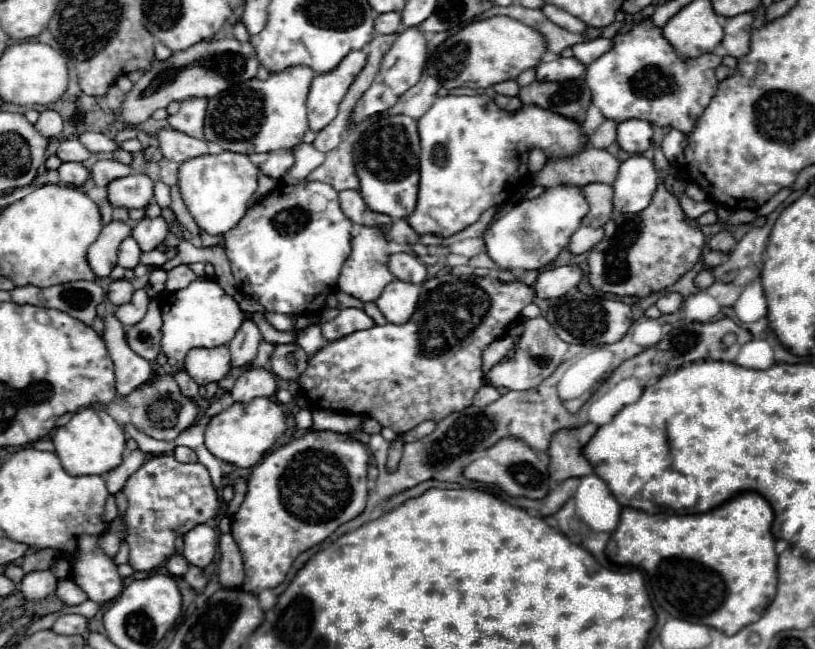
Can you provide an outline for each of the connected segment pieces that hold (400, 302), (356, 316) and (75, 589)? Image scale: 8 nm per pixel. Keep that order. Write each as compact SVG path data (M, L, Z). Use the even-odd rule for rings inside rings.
M393 280L385 286L383 294L377 300L379 310L391 324L405 324L417 308L421 288L403 280Z
M341 308L337 318L333 318L331 322L321 324L323 336L327 340L339 340L343 336L349 336L357 330L365 330L365 328L373 328L375 322L359 308Z
M69 578L67 580L59 580L59 584L57 584L57 596L67 606L77 606L77 604L81 604L81 602L87 600L85 592L73 580L69 580Z

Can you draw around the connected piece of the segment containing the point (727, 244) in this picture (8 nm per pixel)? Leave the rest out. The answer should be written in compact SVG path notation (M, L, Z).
M727 230L717 232L717 234L709 240L709 248L711 248L711 250L731 252L731 250L733 250L733 246L735 246L735 238L733 238L733 234L731 234L731 232L727 232Z

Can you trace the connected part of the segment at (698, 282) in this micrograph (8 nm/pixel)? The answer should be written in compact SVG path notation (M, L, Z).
M701 270L697 276L695 276L695 286L699 288L699 290L705 290L705 288L709 288L711 284L715 282L715 276L711 274L711 270Z

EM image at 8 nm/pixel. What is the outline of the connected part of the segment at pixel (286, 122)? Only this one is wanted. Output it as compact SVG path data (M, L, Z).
M291 66L271 74L267 80L247 80L233 84L219 96L209 100L205 116L205 138L227 152L259 154L273 150L289 150L301 144L307 132L307 92L315 72L307 66Z

